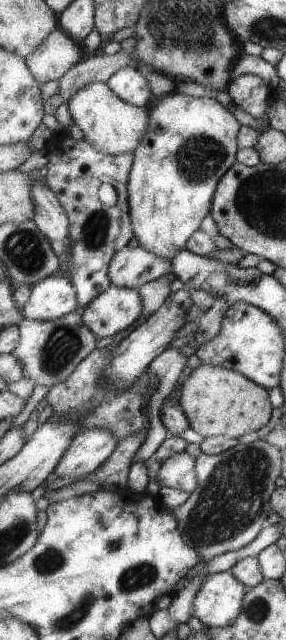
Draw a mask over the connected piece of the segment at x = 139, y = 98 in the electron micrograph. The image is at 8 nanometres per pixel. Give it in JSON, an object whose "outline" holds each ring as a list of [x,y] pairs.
{"outline":[[[133,65],[120,68],[107,83],[121,100],[136,107],[147,107],[149,100],[153,98],[151,82]]]}

